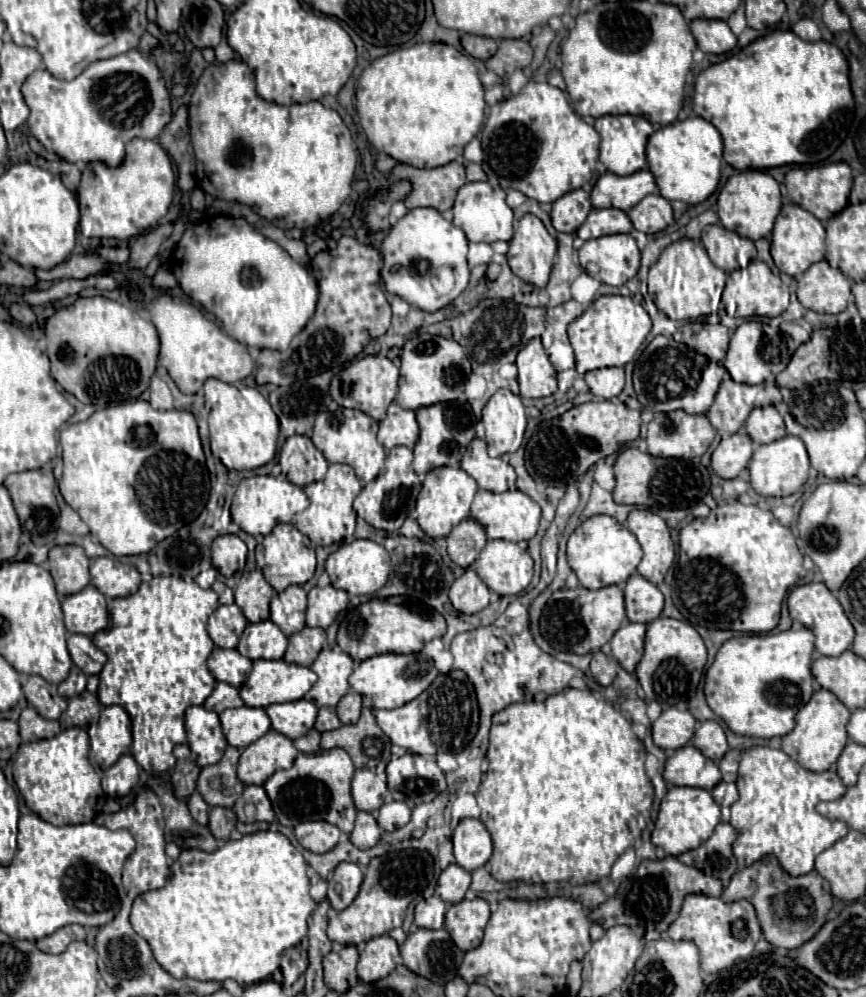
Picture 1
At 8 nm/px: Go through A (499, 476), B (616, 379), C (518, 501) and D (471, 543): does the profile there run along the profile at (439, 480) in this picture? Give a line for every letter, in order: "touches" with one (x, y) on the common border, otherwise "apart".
A: touches (470, 475)
B: apart
C: touches (472, 499)
D: touches (453, 528)

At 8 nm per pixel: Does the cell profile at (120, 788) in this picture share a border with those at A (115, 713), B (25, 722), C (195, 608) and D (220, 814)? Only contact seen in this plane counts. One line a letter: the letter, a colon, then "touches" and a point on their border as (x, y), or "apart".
A: touches (116, 761)
B: apart
C: touches (135, 761)
D: apart

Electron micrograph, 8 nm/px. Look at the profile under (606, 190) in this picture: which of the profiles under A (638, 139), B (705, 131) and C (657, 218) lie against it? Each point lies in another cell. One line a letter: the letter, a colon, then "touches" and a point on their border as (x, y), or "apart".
A: touches (629, 174)
B: touches (653, 177)
C: touches (641, 200)

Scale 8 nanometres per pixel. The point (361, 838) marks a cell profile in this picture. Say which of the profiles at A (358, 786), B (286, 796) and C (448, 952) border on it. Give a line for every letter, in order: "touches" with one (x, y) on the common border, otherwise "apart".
A: touches (367, 810)
B: touches (354, 822)
C: apart

